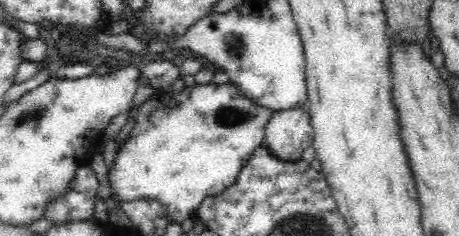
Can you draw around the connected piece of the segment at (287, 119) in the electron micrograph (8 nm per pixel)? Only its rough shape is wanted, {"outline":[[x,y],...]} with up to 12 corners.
{"outline":[[307,110],[274,111],[264,146],[286,162],[313,146]]}

